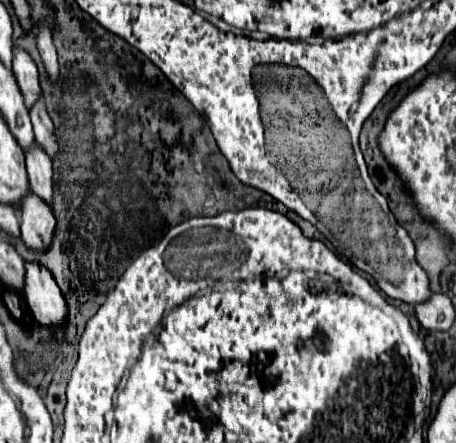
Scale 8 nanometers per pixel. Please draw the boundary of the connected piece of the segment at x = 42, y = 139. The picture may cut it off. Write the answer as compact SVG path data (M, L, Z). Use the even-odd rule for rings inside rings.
M39 100L33 108L31 108L31 122L33 122L33 130L35 130L35 140L37 144L47 152L47 156L53 160L55 152L57 152L57 138L55 138L55 126L51 122L51 118L45 112L43 100Z

